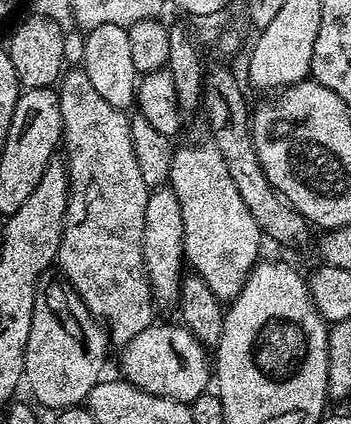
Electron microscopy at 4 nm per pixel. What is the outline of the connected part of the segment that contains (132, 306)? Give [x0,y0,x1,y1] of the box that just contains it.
[57,67,156,346]

